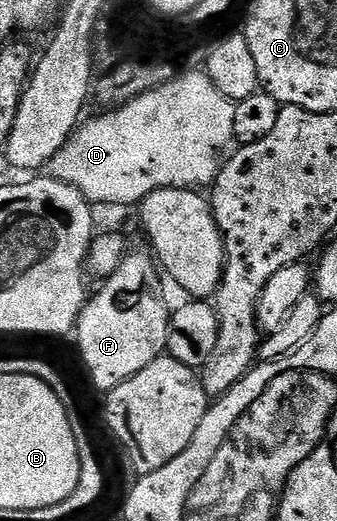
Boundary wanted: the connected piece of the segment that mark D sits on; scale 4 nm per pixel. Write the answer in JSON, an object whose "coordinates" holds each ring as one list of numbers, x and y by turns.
{"coordinates":[[200,68,190,70,102,114,106,116,85,119,51,160,51,175,64,184,74,185,92,204,136,206,159,188,193,189,211,185,219,172,218,150,233,139,236,105,214,86,207,71]]}

